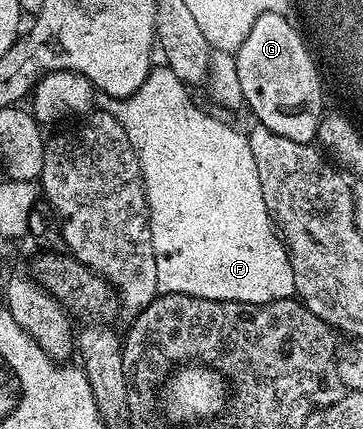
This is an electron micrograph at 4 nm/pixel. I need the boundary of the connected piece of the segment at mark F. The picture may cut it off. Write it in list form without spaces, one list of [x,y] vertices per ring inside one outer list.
[[[166,64],[156,65],[135,92],[127,98],[104,97],[101,102],[102,109],[112,114],[125,128],[125,136],[129,136],[129,144],[139,155],[139,167],[143,173],[143,187],[147,193],[147,211],[151,213],[151,239],[153,240],[153,252],[157,260],[157,284],[159,294],[188,294],[198,298],[209,300],[221,300],[222,302],[248,302],[249,304],[265,304],[273,300],[285,300],[295,298],[295,277],[291,261],[287,255],[287,247],[279,237],[272,221],[271,214],[265,208],[265,196],[261,196],[261,180],[257,180],[257,164],[253,164],[253,152],[249,152],[246,133],[241,129],[234,130],[227,122],[206,114],[197,103],[191,99],[192,92],[187,83],[178,78]]]

